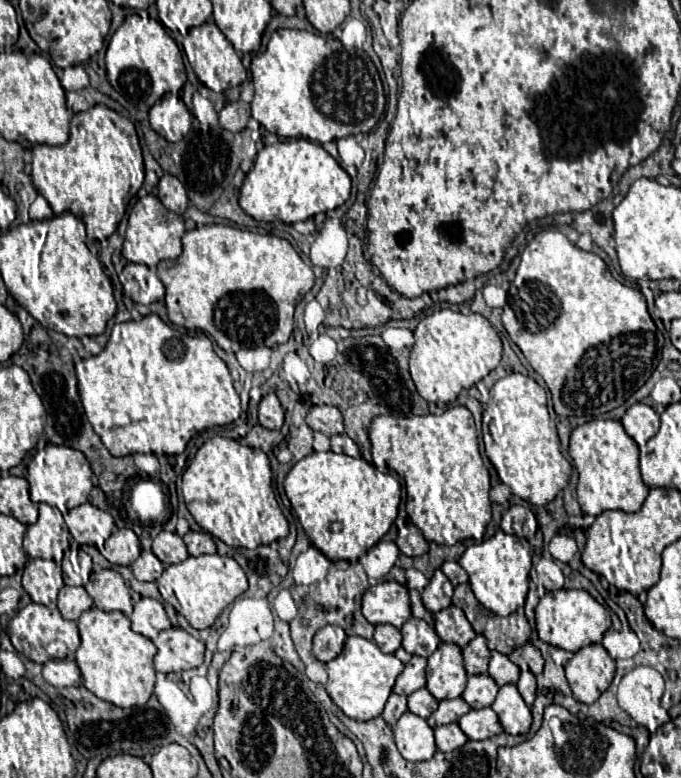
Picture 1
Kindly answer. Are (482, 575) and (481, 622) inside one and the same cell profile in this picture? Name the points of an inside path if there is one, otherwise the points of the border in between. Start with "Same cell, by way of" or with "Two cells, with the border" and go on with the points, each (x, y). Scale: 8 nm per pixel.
Two cells, with the border (469, 583), (472, 587), (473, 595), (478, 599), (478, 602), (495, 615), (504, 617), (522, 610)

